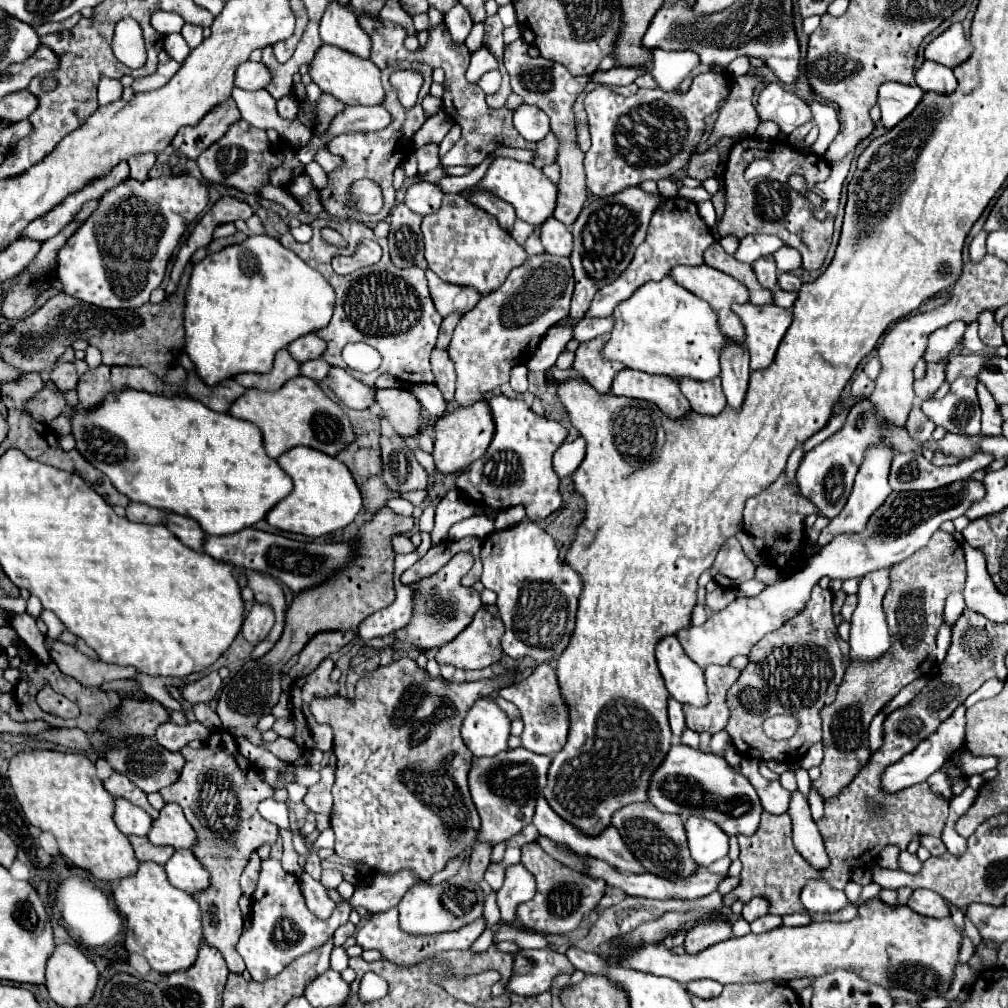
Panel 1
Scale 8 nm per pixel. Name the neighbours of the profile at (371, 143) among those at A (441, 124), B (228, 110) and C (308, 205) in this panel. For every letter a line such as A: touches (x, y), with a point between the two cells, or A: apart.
A: touches (415, 133)
B: apart
C: touches (321, 201)

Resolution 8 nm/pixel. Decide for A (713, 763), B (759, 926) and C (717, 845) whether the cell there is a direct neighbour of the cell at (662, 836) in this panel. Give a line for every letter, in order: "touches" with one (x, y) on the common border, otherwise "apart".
A: touches (665, 811)
B: apart
C: touches (688, 846)

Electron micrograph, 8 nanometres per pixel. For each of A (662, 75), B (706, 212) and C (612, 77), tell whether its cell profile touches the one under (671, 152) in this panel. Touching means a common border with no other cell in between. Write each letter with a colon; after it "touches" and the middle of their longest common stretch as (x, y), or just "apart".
A: touches (666, 91)
B: apart
C: touches (604, 84)

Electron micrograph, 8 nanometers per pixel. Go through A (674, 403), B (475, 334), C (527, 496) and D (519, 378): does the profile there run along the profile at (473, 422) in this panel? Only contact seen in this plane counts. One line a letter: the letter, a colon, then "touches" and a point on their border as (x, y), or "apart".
A: apart
B: touches (472, 402)
C: touches (490, 440)
D: apart

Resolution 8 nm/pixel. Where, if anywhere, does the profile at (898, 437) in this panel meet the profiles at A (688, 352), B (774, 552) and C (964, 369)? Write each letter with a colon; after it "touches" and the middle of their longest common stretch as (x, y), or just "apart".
A: apart
B: touches (805, 498)
C: apart

